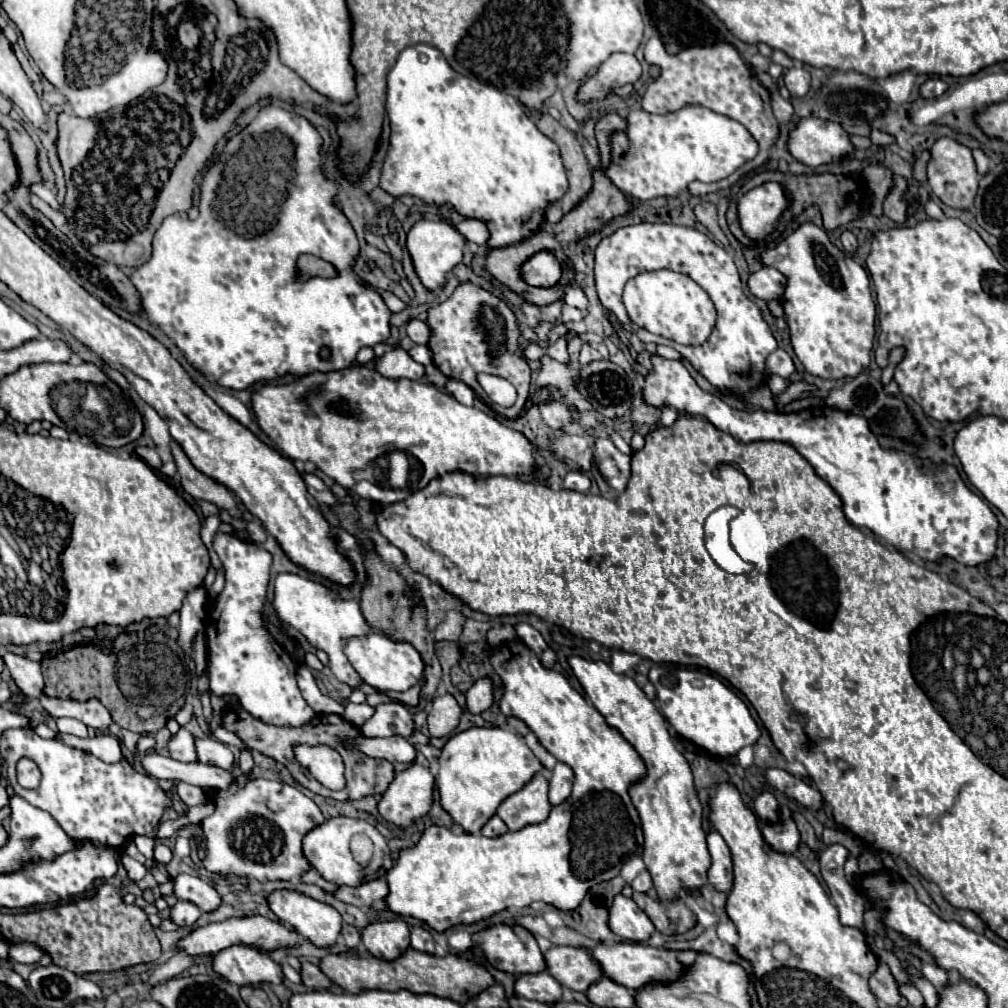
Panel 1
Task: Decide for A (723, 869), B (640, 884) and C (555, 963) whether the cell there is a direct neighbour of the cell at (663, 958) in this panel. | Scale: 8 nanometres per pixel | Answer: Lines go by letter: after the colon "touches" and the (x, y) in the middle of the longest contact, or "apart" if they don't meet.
A: apart
B: apart
C: touches (596, 961)

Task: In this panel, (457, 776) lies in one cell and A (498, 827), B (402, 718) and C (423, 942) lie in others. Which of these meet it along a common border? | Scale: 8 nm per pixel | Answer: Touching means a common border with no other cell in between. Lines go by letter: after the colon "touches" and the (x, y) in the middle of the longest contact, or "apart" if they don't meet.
A: touches (485, 822)
B: apart
C: apart

